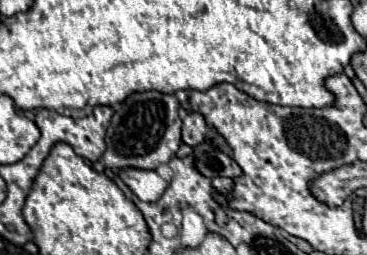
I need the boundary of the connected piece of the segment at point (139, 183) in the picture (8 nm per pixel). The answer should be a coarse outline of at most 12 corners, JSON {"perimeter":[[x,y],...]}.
{"perimeter":[[123,169],[123,183],[147,203],[159,201],[169,181],[155,171]]}

